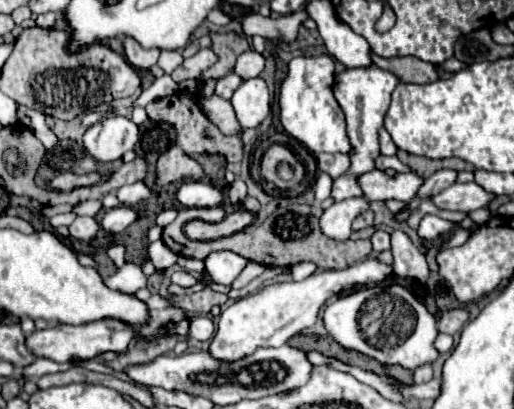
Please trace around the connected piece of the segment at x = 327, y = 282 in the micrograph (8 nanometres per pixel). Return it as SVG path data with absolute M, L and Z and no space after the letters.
M368 258L344 270L324 270L312 274L302 282L272 284L254 296L246 296L234 302L220 314L216 336L210 342L210 354L214 358L232 362L252 354L260 346L282 346L294 334L314 326L316 316L328 298L360 286L372 286L384 282L390 274L392 274L392 266L380 262L378 258Z

